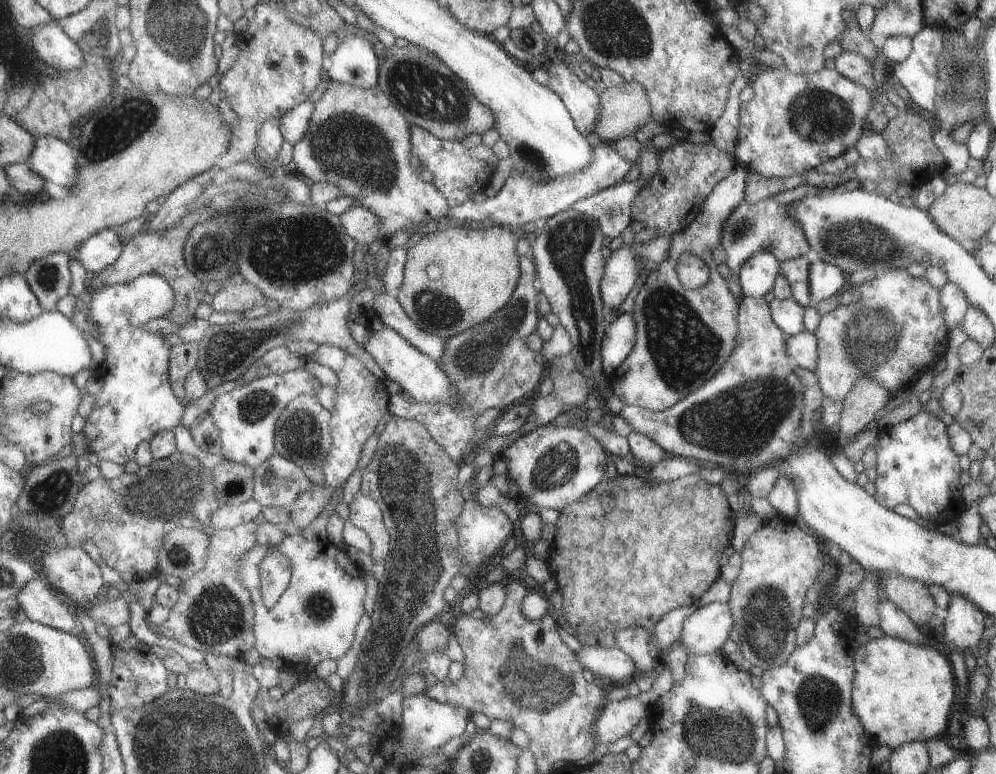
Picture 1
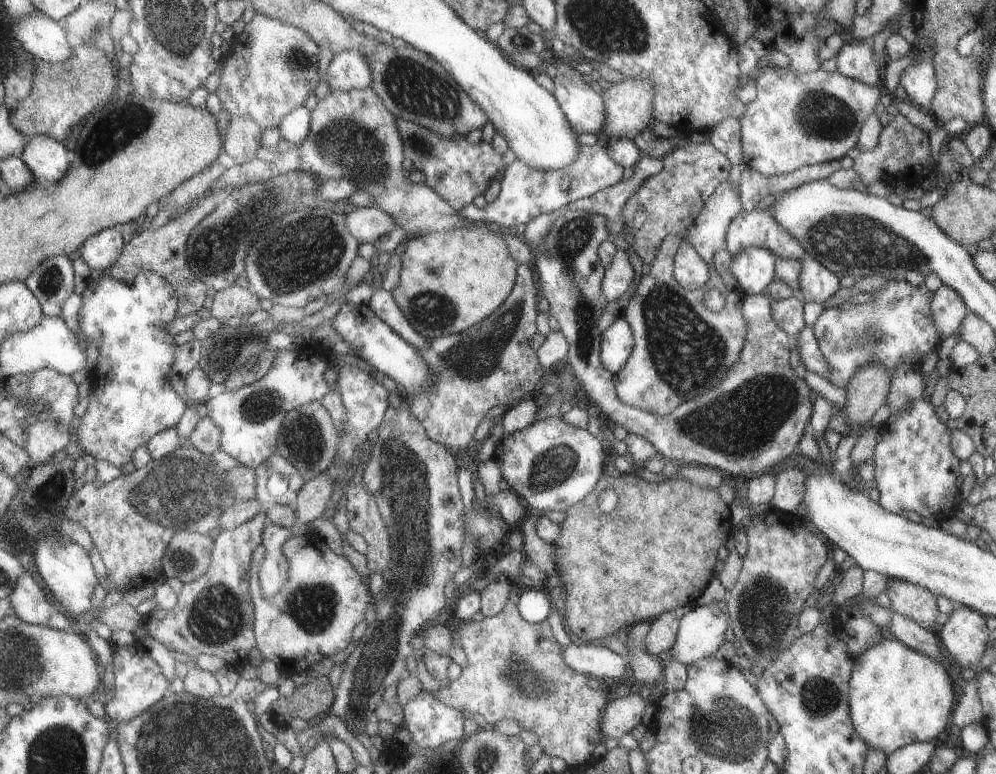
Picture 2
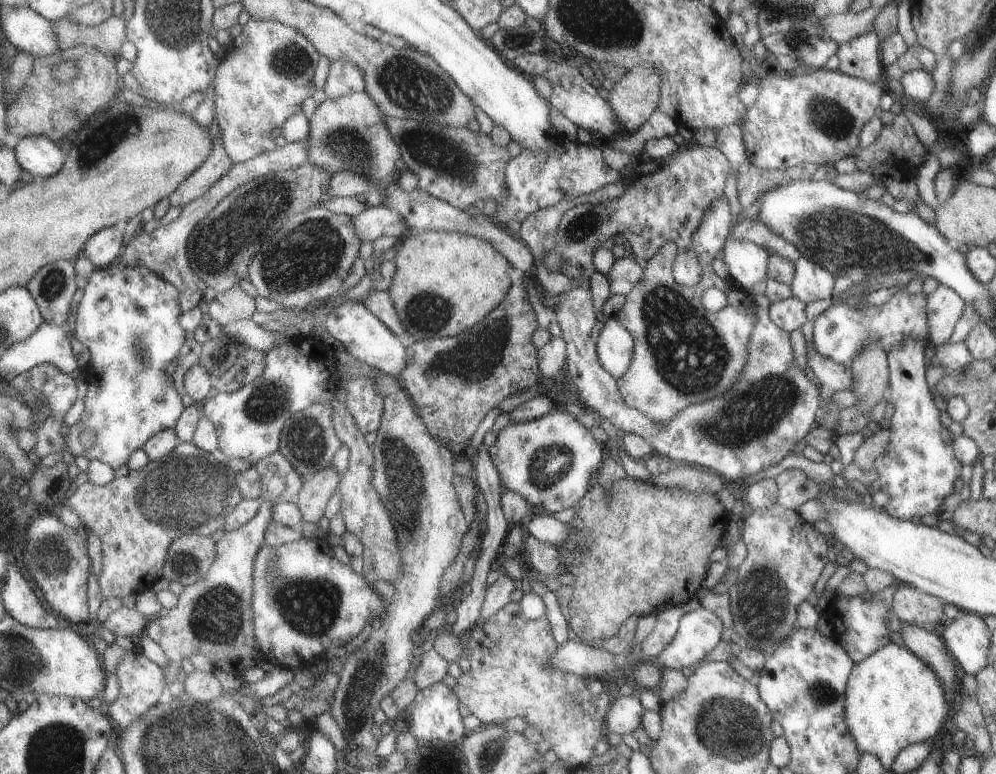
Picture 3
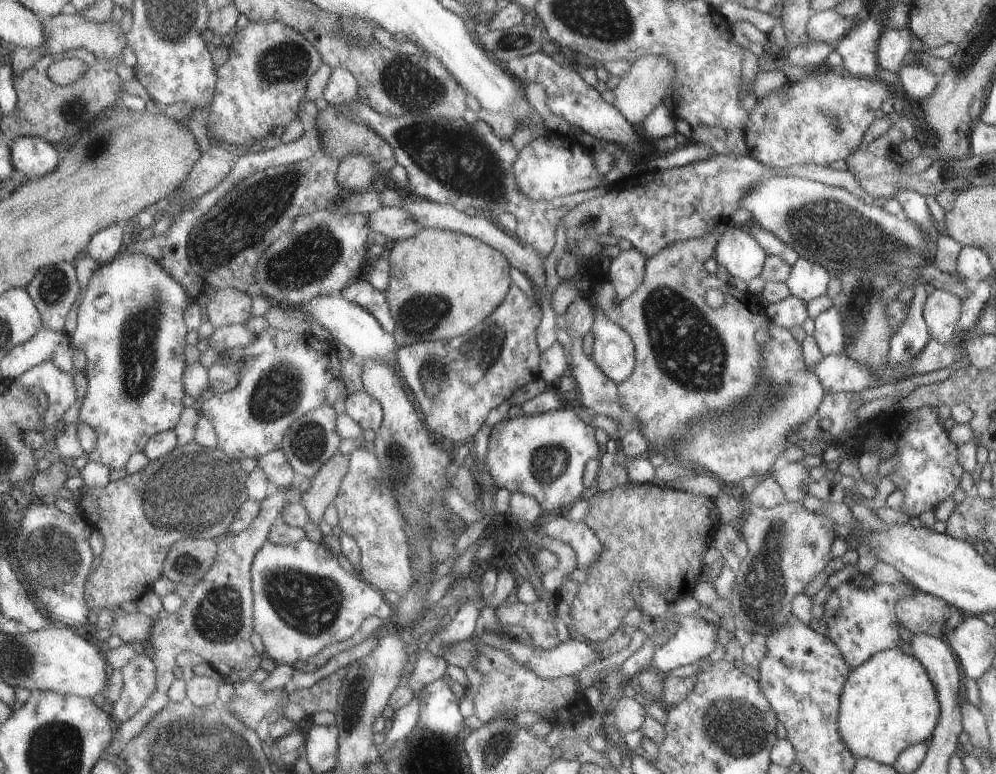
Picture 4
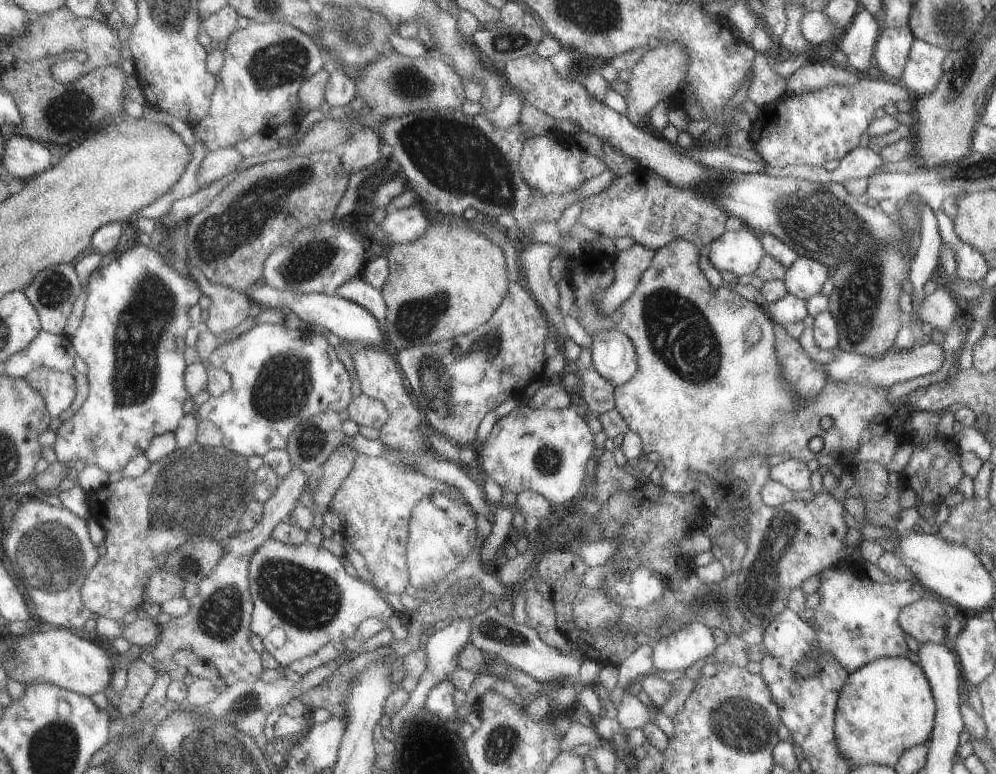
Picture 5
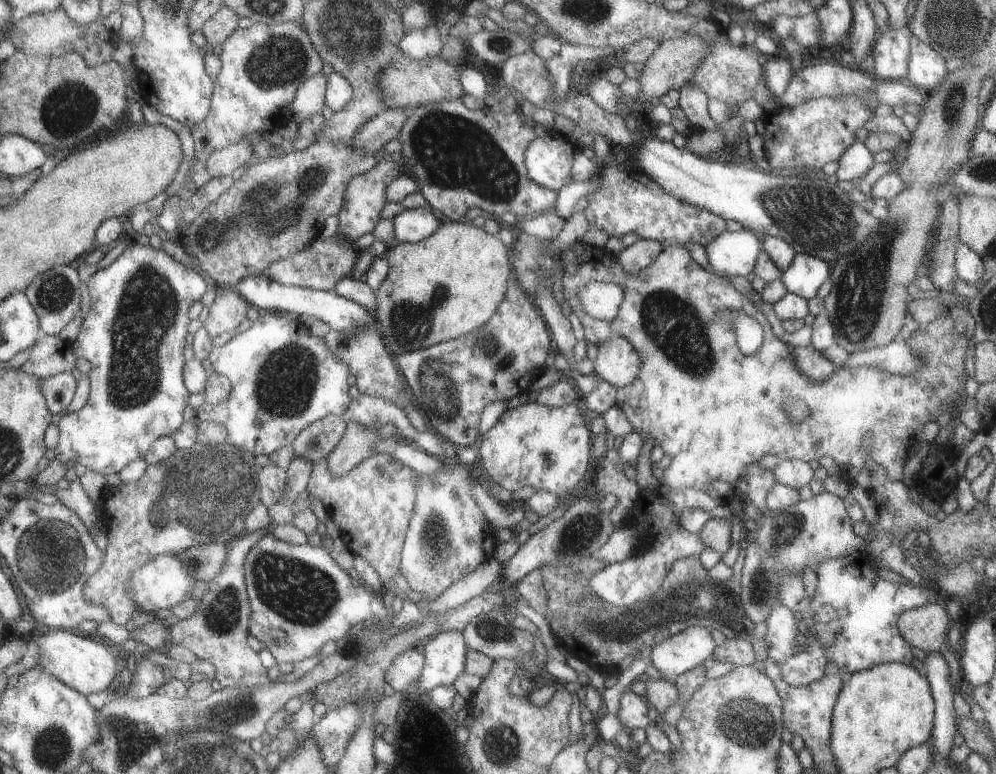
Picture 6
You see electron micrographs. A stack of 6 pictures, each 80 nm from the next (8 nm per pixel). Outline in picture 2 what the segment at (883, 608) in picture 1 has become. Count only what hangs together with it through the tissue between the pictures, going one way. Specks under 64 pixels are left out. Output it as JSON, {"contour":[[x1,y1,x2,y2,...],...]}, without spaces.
{"contour":[[892,611,889,612,890,619,886,627,887,630,889,630,901,644,941,664,944,657,941,656,941,650,937,648,937,638,935,638,931,632,916,625,915,622,910,621,907,617,893,613]]}

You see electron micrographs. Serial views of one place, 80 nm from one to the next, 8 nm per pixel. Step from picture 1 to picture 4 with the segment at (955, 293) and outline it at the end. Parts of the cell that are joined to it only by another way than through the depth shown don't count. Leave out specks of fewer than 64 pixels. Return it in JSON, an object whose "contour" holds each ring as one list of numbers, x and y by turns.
{"contour":[[933,290,926,296,922,307,922,318,933,340,948,343,960,316,961,300,947,290]]}

